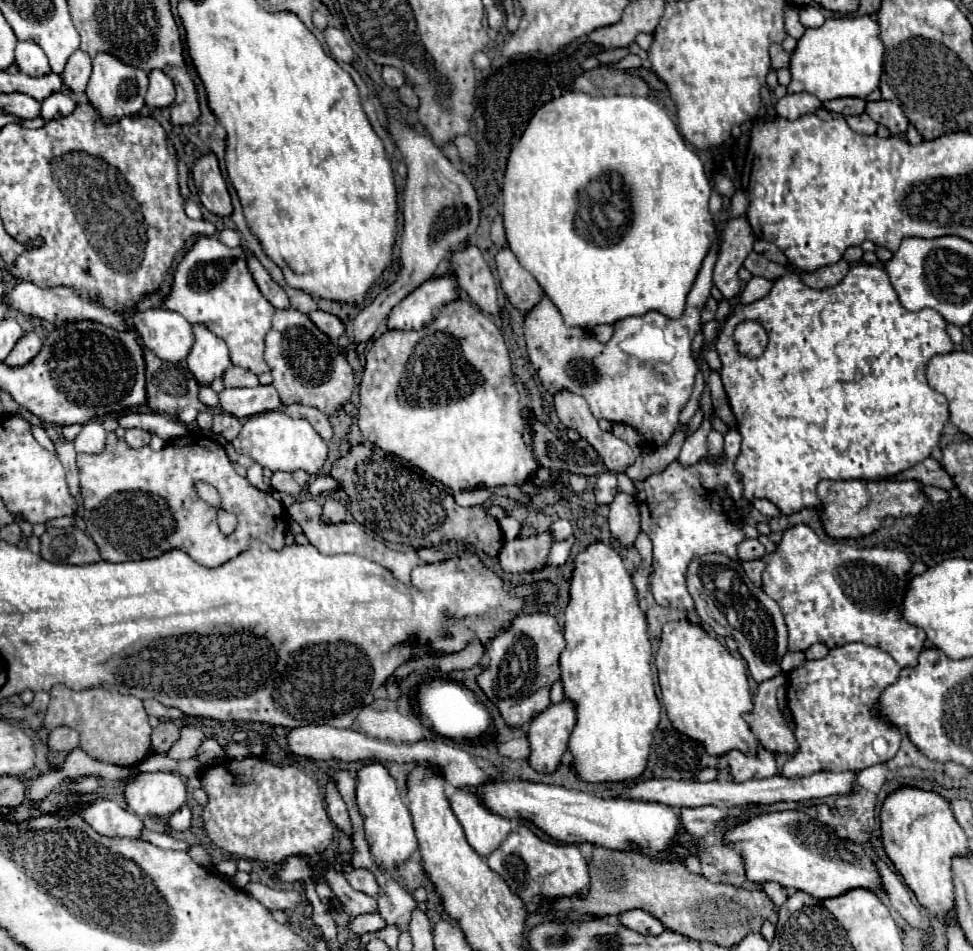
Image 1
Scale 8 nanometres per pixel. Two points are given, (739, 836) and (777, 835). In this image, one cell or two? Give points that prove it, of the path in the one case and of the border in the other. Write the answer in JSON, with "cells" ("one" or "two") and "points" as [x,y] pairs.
{"cells":"one","points":[[760,832]]}

